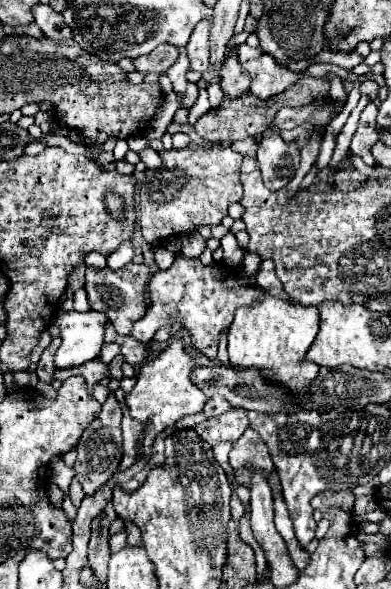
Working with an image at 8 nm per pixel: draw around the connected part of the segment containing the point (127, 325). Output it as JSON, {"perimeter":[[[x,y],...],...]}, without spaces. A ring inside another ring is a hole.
{"perimeter":[[[125,264],[119,270],[103,268],[101,272],[95,272],[93,268],[87,268],[85,292],[87,292],[87,300],[89,300],[91,310],[105,312],[117,334],[131,336],[133,322],[143,318],[143,314],[149,306],[149,298],[147,298],[149,276],[151,276],[151,272],[145,264],[141,264],[141,266],[139,264]]]}

